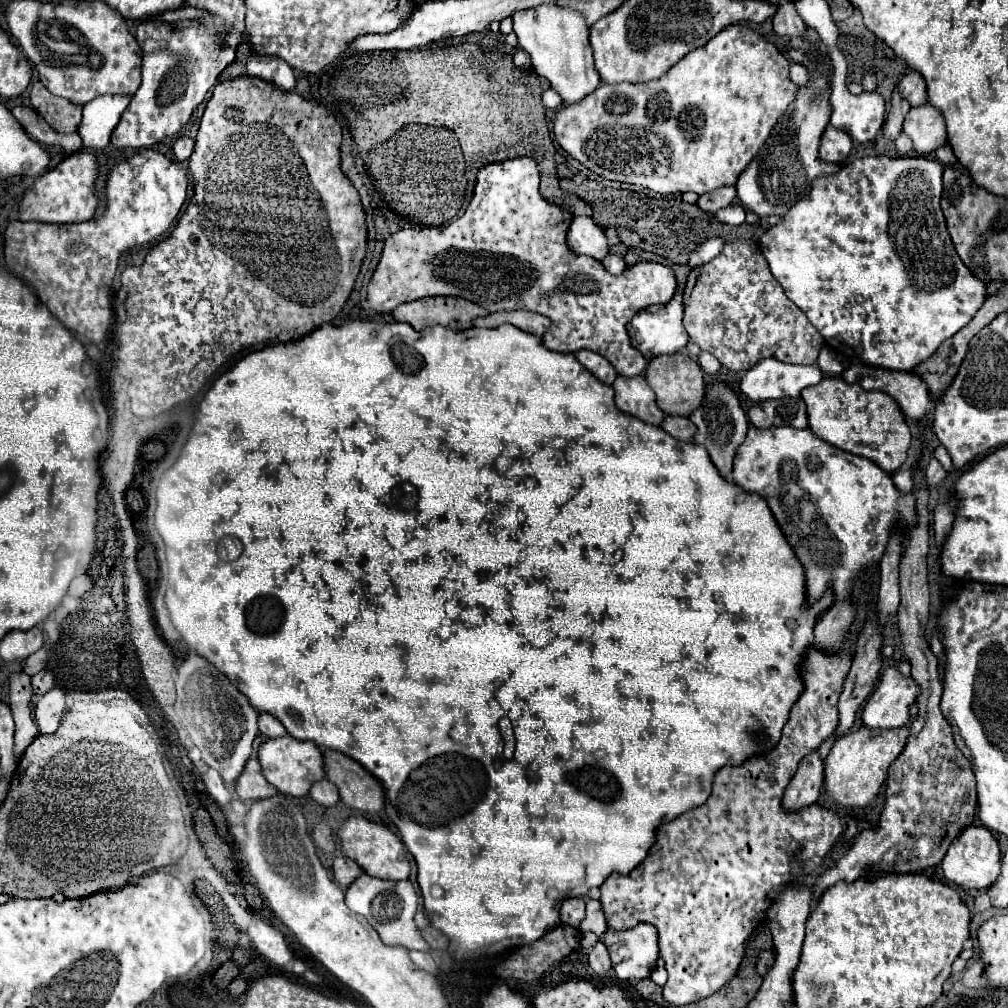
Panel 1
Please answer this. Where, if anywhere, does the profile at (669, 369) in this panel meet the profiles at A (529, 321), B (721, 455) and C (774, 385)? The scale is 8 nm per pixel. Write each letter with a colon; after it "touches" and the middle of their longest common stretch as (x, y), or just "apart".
A: apart
B: touches (701, 401)
C: apart

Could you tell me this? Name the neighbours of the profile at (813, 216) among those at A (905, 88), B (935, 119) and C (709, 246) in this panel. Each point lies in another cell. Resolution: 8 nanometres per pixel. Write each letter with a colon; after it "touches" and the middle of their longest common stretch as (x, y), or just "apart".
A: apart
B: touches (921, 155)
C: apart

